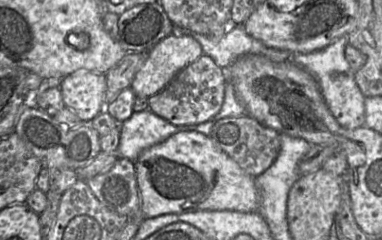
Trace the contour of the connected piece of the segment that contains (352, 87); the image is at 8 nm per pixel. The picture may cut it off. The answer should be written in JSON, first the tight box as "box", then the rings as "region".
{"box":[287,36,365,129],"region":[[[342,36],[326,47],[309,53],[293,53],[287,61],[306,69],[318,82],[321,94],[336,121],[345,129],[355,129],[365,124],[364,98],[358,87],[354,73],[345,58],[347,36]]]}

